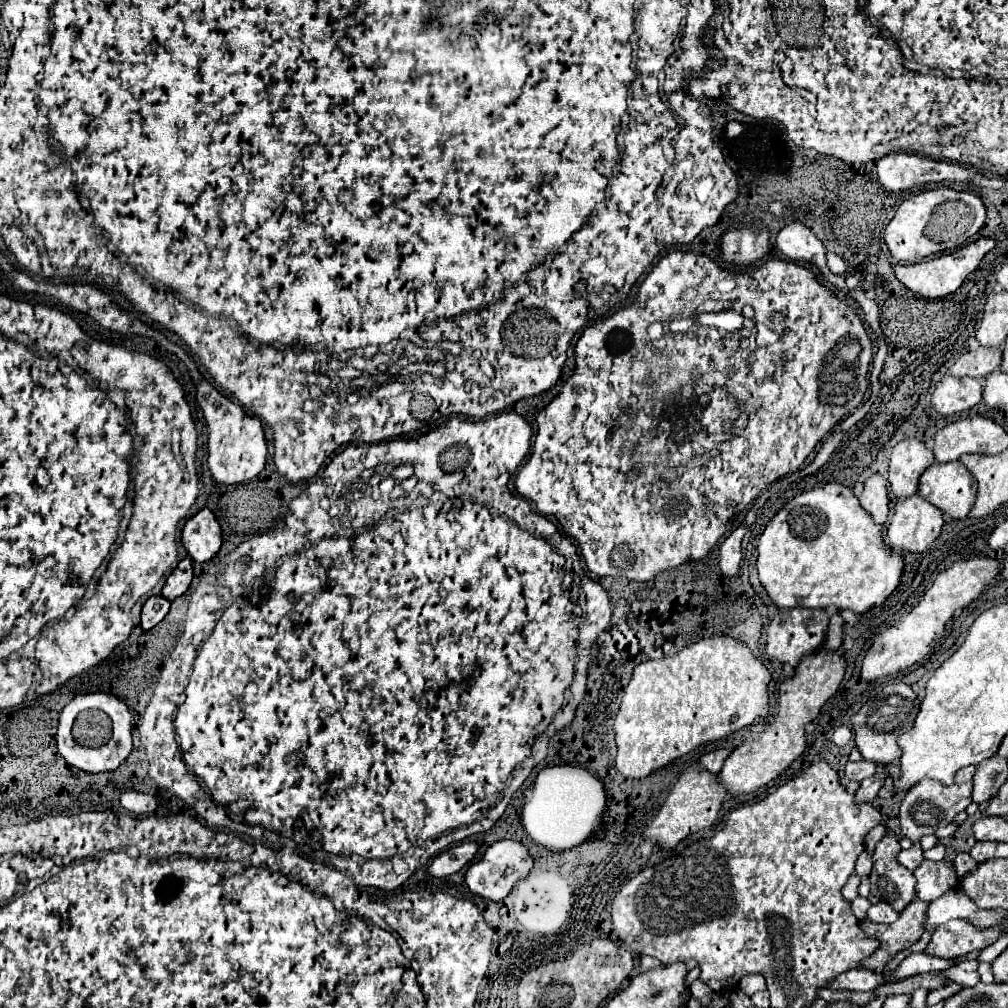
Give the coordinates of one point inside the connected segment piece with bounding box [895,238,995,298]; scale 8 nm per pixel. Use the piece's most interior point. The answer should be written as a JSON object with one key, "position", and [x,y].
{"position":[937,277]}

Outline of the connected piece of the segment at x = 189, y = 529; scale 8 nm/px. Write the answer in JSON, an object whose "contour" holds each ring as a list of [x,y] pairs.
{"contour":[[[203,508],[193,518],[189,518],[183,526],[181,540],[195,562],[211,560],[223,544],[221,526],[217,524],[213,512]]]}

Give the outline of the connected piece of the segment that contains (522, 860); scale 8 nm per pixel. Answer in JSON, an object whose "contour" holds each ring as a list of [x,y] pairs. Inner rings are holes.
{"contour":[[[499,840],[487,848],[485,856],[479,862],[475,862],[467,868],[465,882],[473,894],[499,902],[511,892],[515,882],[519,882],[521,878],[525,878],[529,874],[531,866],[533,866],[533,858],[531,858],[527,846],[523,846],[521,842],[515,842],[515,840]]]}

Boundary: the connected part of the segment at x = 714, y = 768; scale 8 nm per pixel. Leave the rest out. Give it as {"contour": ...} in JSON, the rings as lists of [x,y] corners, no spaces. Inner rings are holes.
{"contour":[[[727,748],[709,752],[709,754],[705,754],[705,756],[701,758],[701,764],[703,764],[705,770],[709,770],[709,772],[713,772],[713,774],[719,774],[719,770],[723,768],[723,762],[725,762],[725,758],[727,758],[729,754],[731,754],[731,750],[727,750]]]}

